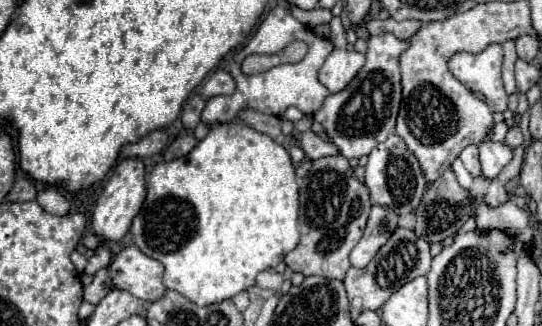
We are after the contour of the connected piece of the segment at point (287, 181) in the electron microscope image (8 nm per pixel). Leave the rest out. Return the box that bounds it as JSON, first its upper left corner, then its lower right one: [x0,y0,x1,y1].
[131,122,299,306]

